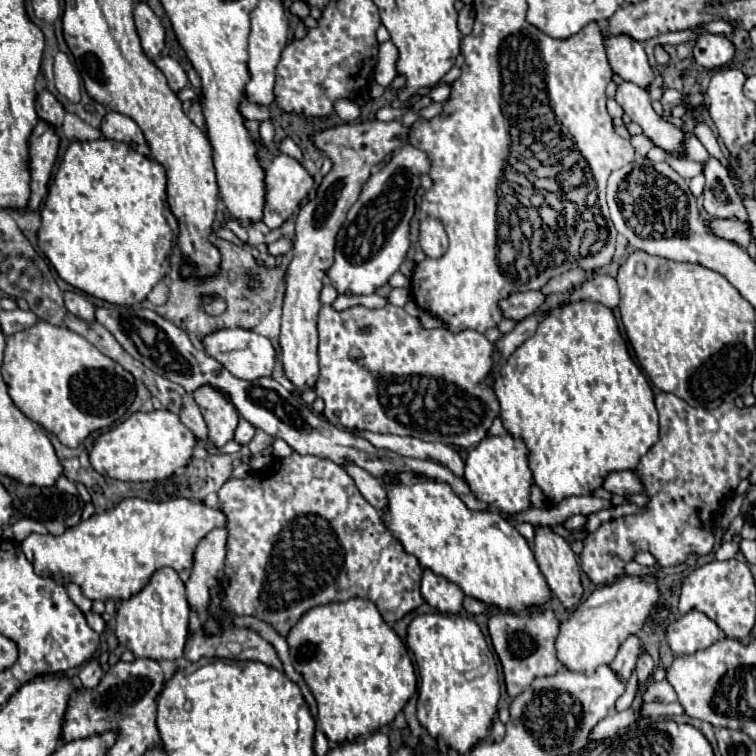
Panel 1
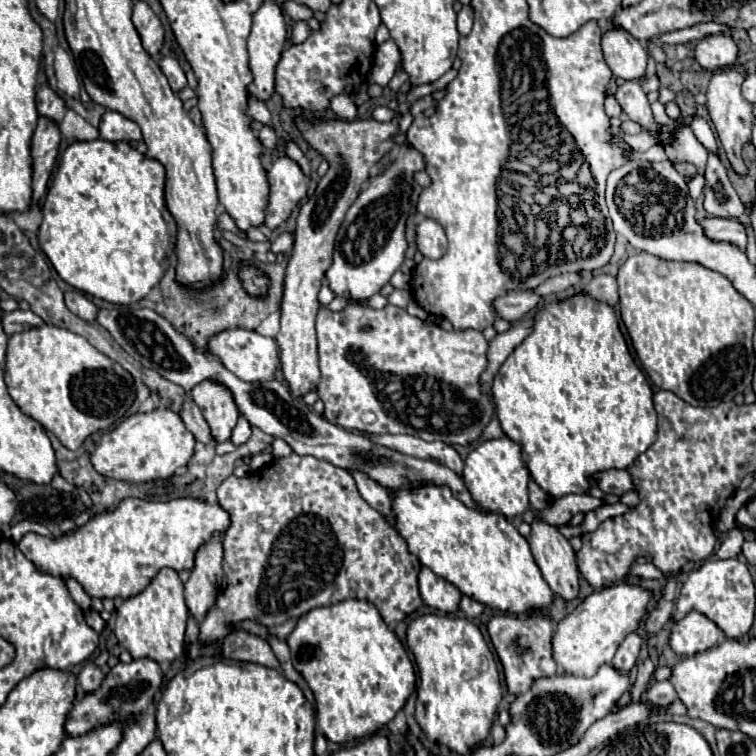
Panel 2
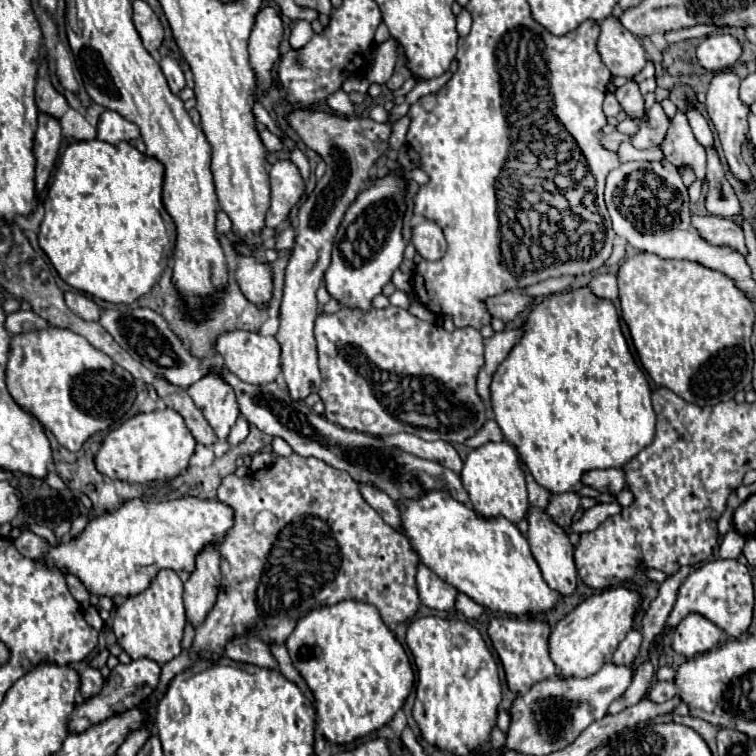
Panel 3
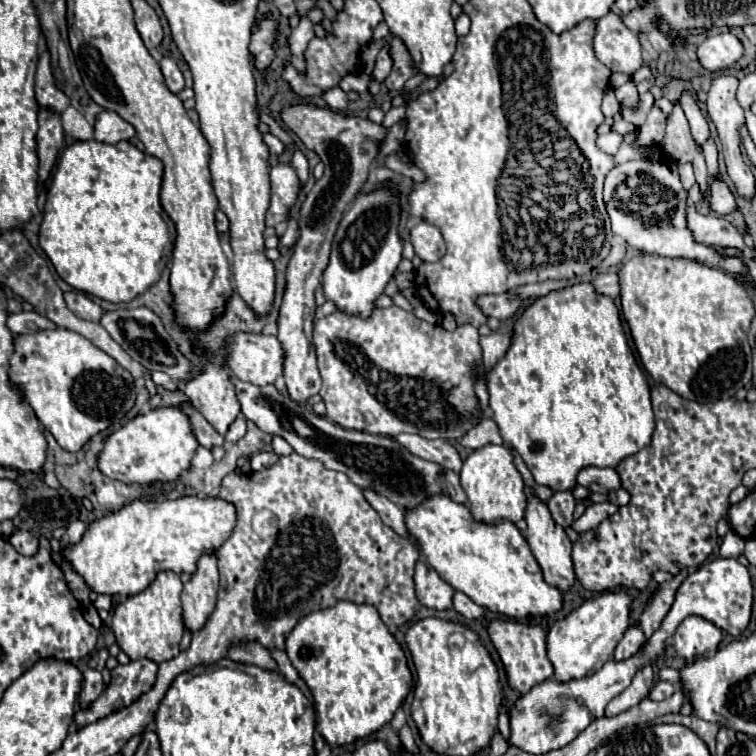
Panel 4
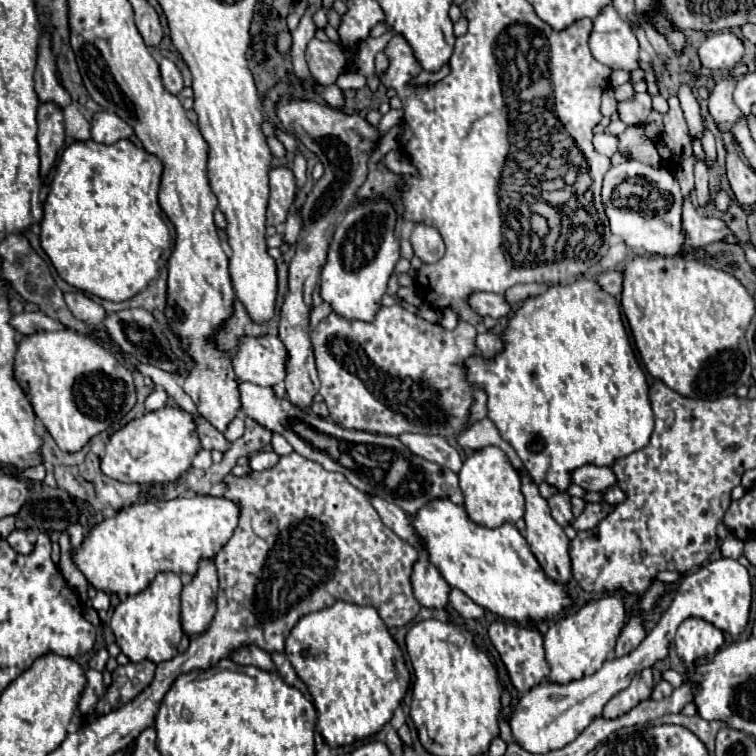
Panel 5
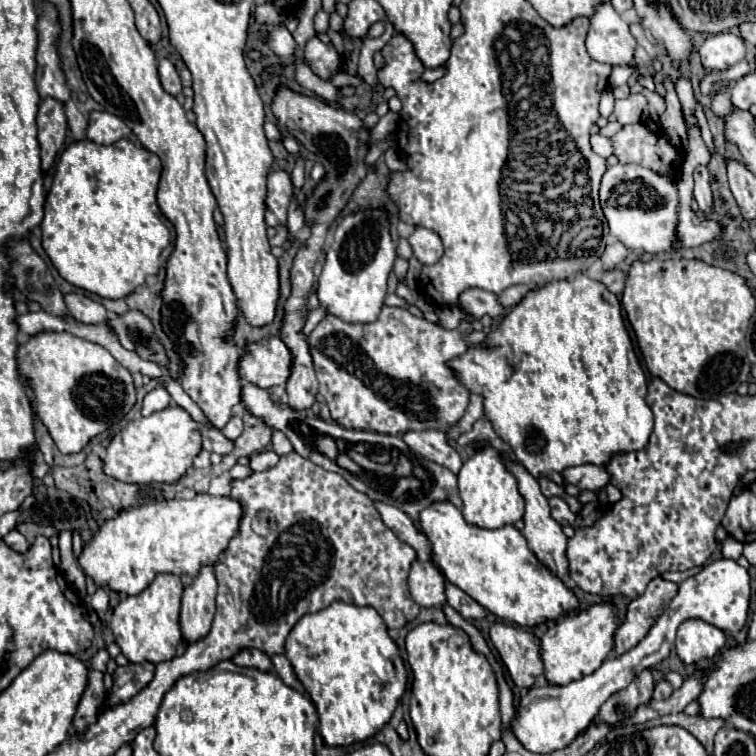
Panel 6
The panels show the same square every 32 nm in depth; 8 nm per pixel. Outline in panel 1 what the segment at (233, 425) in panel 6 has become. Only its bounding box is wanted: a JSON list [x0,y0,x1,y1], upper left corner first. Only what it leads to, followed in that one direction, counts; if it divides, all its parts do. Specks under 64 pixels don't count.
[234,418,254,444]

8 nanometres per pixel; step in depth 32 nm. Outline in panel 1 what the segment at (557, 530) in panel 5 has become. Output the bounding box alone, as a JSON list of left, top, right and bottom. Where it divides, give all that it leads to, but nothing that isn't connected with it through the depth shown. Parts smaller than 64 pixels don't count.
[534,526,582,610]

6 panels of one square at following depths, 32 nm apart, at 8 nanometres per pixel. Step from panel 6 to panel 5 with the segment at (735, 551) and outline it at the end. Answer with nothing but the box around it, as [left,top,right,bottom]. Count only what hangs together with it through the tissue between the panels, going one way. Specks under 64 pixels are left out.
[720,534,744,560]

